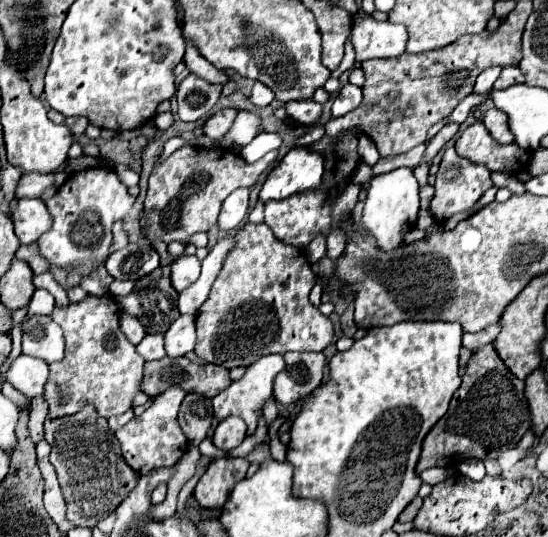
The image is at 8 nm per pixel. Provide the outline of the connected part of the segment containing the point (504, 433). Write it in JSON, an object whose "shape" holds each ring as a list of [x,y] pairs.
{"shape":[[[488,343],[474,351],[466,365],[462,385],[452,397],[448,413],[424,439],[416,473],[422,473],[430,467],[448,469],[466,459],[496,459],[506,449],[516,447],[528,429],[530,411],[524,399],[524,381],[510,373],[492,343]]]}

